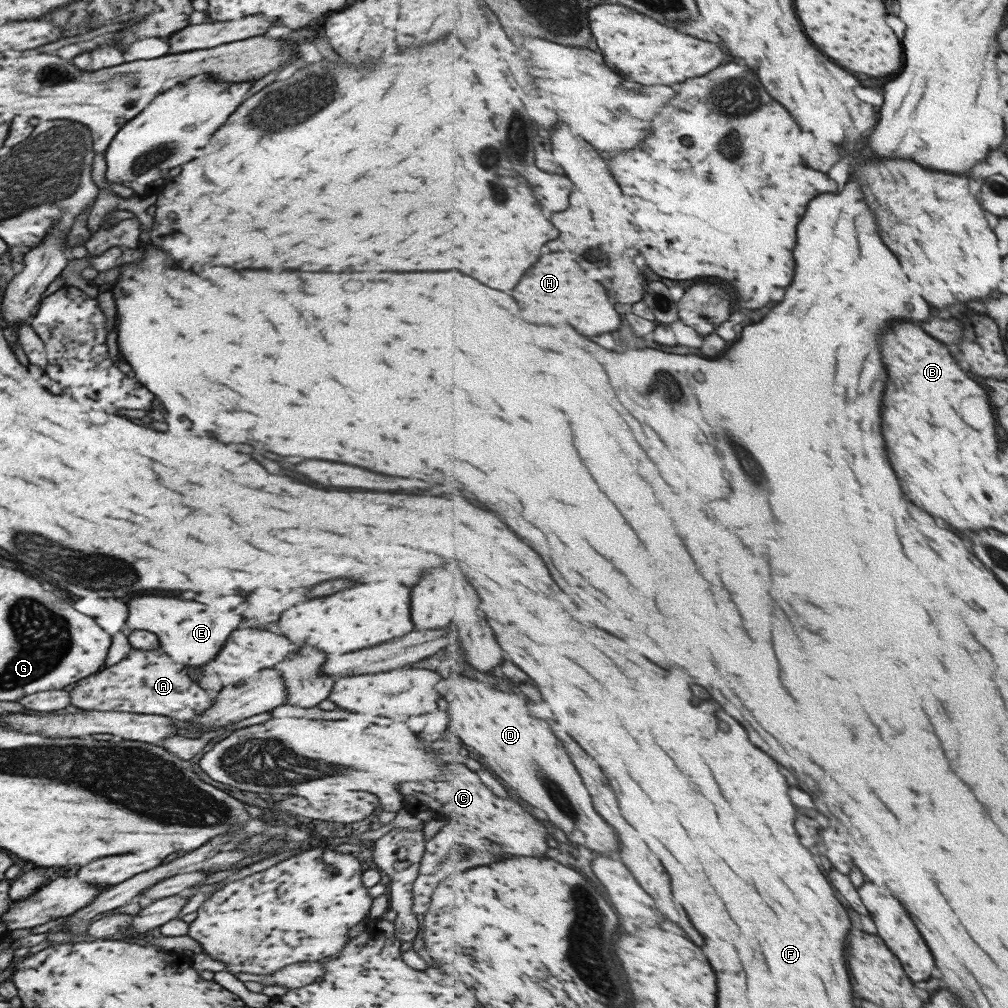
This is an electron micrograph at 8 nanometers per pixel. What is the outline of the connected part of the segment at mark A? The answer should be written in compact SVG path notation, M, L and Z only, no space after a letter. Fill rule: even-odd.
M159 649L134 650L122 658L117 664L101 668L99 671L77 680L75 687L70 692L70 706L75 706L81 711L99 710L113 712L128 712L135 714L156 714L175 720L193 720L200 712L207 710L214 698L209 698L205 690L196 682L190 680L185 669L179 668Z

